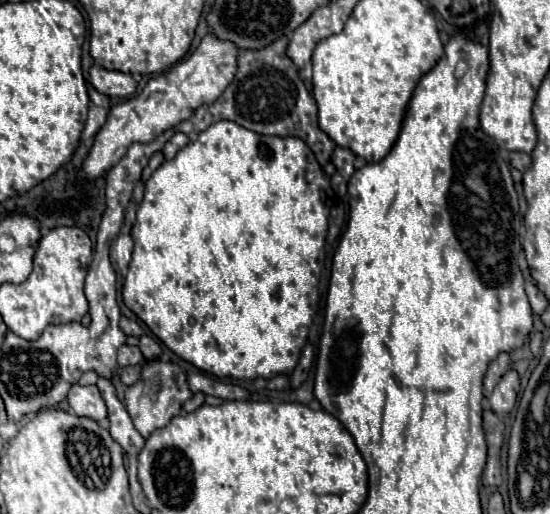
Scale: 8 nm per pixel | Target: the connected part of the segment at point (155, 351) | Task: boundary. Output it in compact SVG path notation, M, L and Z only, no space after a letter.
M141 335L141 343L139 343L141 353L145 355L145 359L157 359L161 355L161 347L157 345L157 341L153 341L149 335Z

